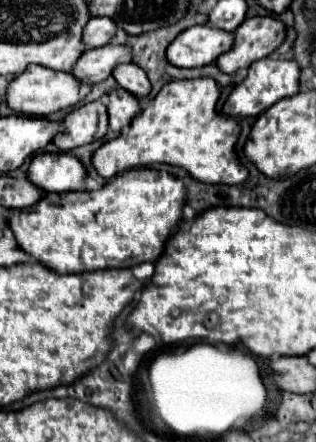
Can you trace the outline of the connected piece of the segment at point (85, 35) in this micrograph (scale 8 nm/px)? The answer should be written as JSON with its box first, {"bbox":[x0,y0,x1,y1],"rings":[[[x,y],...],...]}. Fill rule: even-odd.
{"bbox":[82,18,116,48],"rings":[[[90,18],[82,32],[82,42],[86,48],[98,48],[108,44],[108,40],[114,36],[116,24],[110,18]]]}

